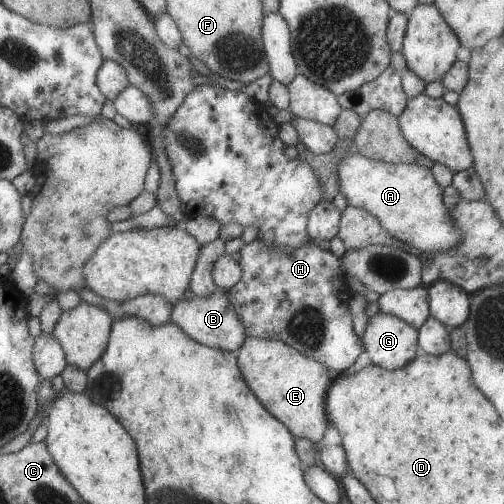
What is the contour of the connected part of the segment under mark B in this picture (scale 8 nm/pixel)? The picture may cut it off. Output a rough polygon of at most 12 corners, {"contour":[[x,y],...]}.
{"contour":[[217,287],[173,306],[171,322],[204,346],[238,352],[245,326]]}

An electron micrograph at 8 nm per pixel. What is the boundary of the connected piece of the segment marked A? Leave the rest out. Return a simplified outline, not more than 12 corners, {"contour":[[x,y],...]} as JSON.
{"contour":[[353,149],[339,192],[418,252],[456,249],[443,188],[419,164]]}

